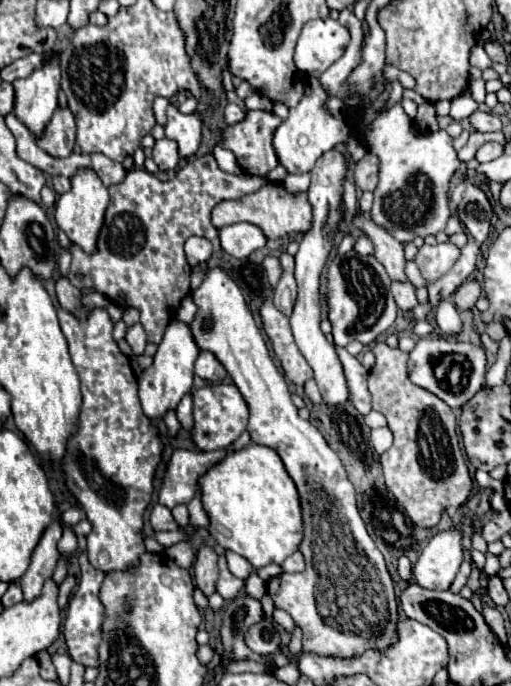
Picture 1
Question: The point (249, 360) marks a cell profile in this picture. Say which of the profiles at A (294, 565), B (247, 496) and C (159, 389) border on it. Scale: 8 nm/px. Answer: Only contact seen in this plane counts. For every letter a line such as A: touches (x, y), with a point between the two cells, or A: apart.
A: touches (298, 571)
B: touches (292, 480)
C: touches (193, 338)

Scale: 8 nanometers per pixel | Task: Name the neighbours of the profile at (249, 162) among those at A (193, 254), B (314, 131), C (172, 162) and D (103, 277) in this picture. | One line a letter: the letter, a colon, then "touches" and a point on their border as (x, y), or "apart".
A: apart
B: touches (272, 143)
C: apart
D: touches (253, 174)

